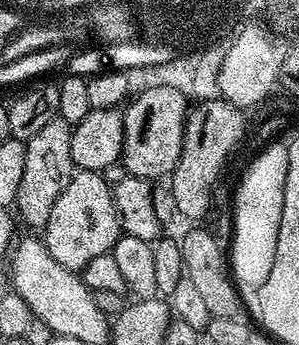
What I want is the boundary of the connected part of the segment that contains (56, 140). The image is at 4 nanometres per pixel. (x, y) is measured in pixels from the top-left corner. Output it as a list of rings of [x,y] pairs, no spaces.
[[[60,117],[53,118],[25,144],[24,176],[20,180],[16,214],[30,226],[45,228],[48,216],[52,216],[52,204],[56,204],[56,196],[68,188],[70,178],[76,173],[72,160],[72,127]]]

